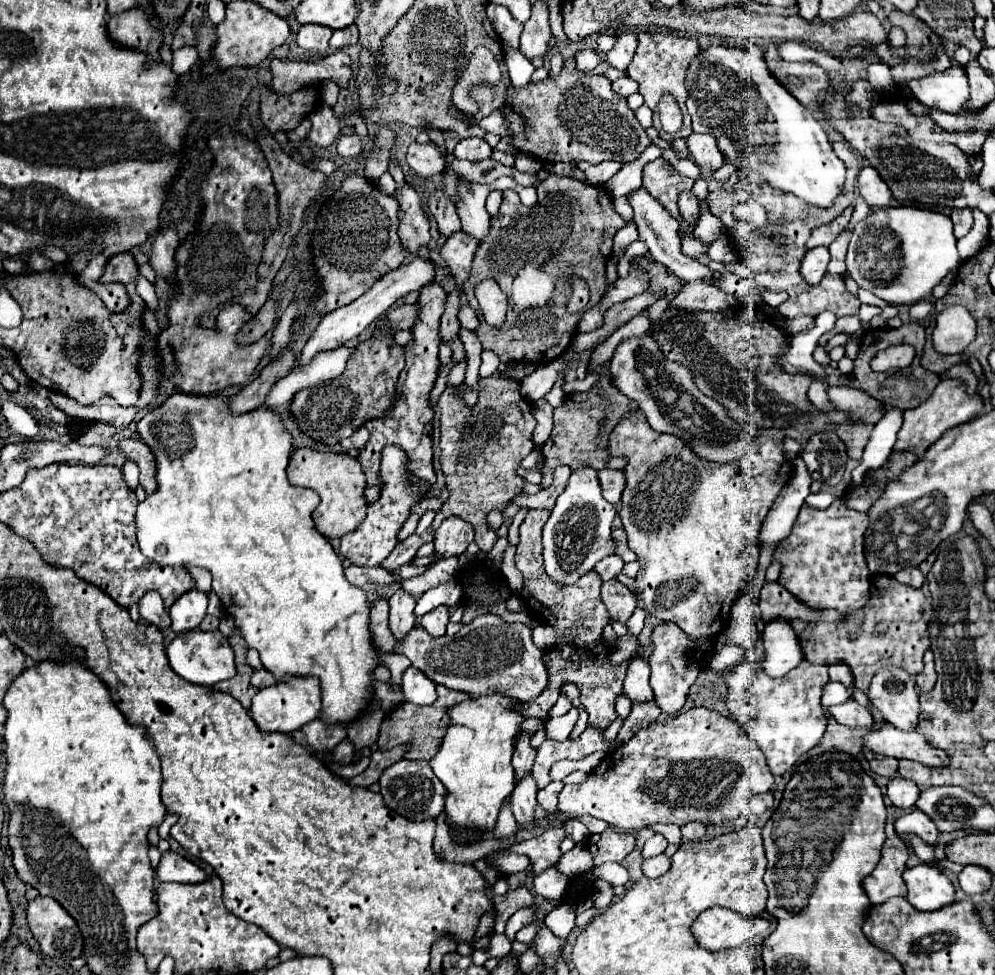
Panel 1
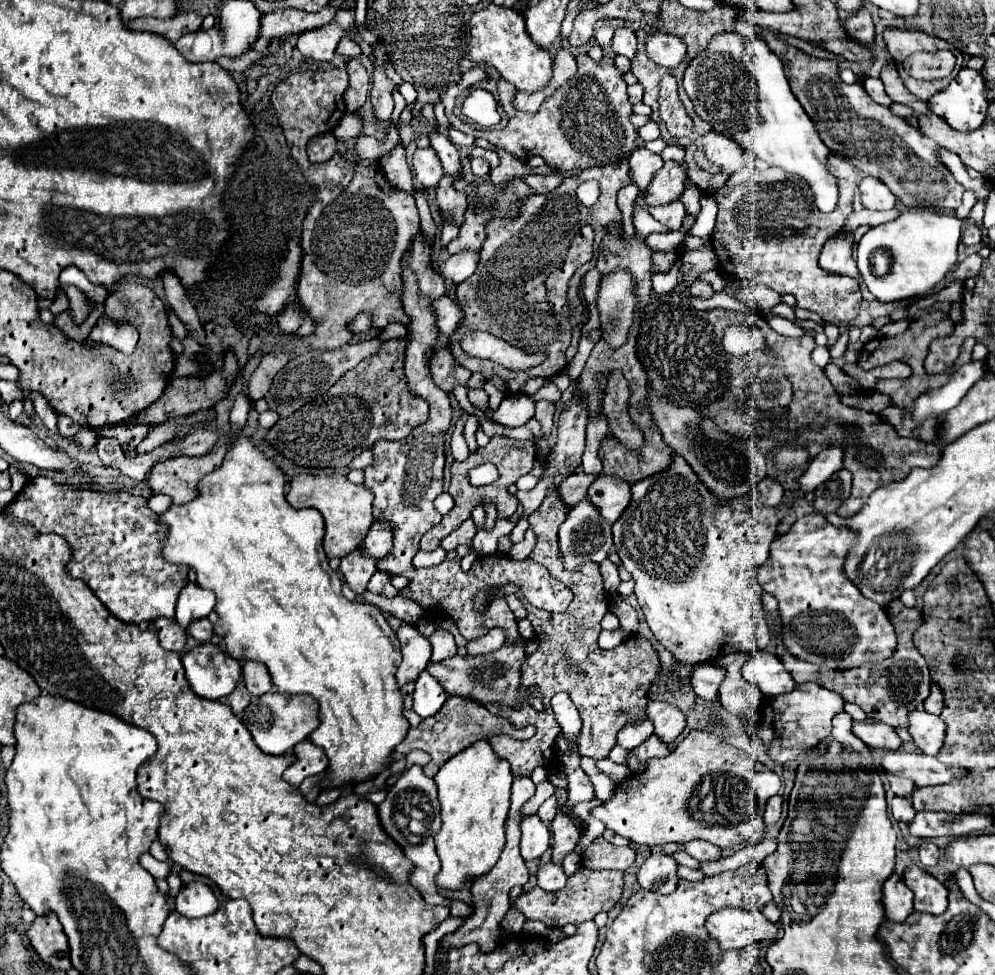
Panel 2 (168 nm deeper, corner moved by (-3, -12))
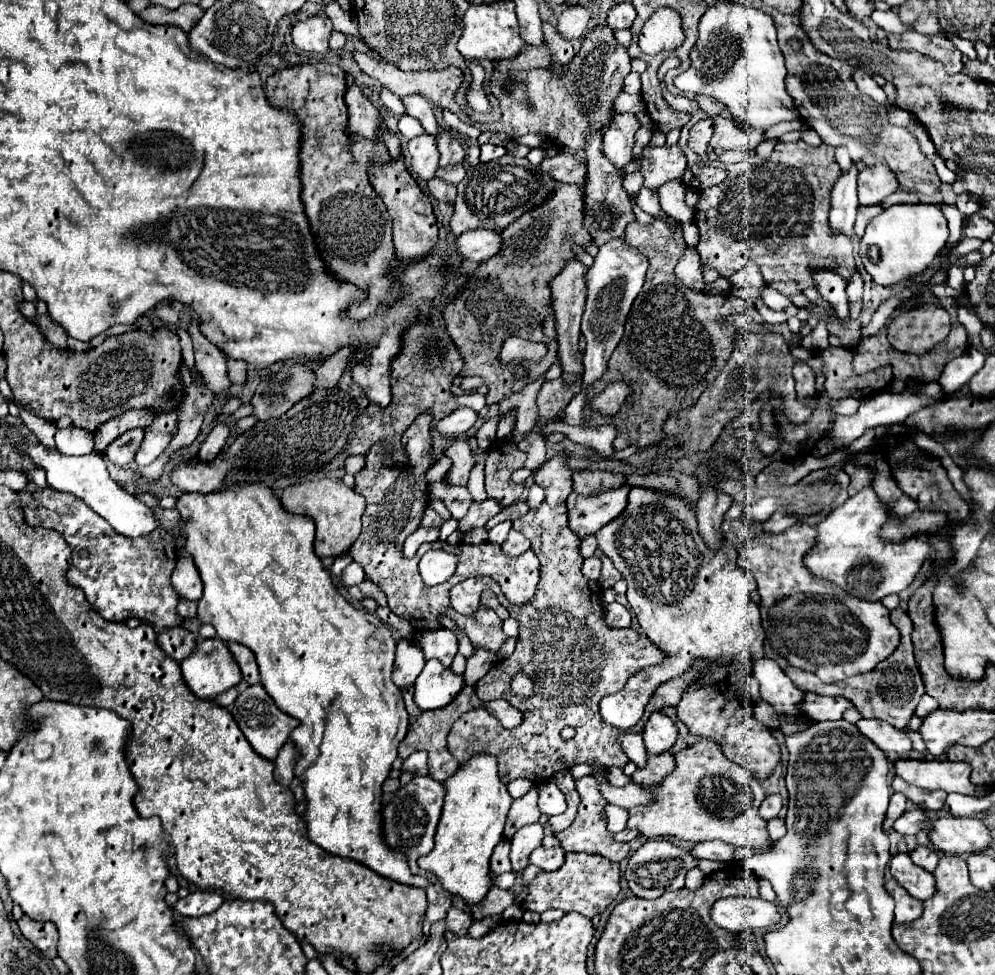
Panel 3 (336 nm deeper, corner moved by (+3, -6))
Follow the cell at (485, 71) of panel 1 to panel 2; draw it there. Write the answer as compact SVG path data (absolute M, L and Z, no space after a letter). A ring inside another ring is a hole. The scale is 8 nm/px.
M579 54L575 78L559 86L551 98L545 98L539 112L535 114L515 110L511 106L515 88L509 82L499 80L501 104L509 116L509 122L503 130L479 130L477 134L477 130L463 124L455 114L451 114L451 108L456 105L457 97L467 88L471 88L473 84L481 82L481 78L485 78L485 70L481 66L475 66L469 72L462 74L459 82L451 84L441 96L445 114L455 128L459 130L463 128L463 132L469 132L477 138L485 138L491 144L517 156L519 160L527 160L537 154L537 156L543 156L547 164L557 166L563 172L565 170L585 170L593 166L605 166L609 162L619 162L621 158L629 158L631 152L637 148L635 146L637 130L629 122L629 114L633 110L631 110L631 102L627 96L627 82L623 74L615 68L613 56L603 56L601 62L595 62L587 54Z

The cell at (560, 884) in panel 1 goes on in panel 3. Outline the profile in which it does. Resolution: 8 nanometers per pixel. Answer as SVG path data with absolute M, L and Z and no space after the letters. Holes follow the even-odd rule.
M535 848L531 852L531 864L541 868L543 872L553 872L559 870L565 862L565 852L563 848Z

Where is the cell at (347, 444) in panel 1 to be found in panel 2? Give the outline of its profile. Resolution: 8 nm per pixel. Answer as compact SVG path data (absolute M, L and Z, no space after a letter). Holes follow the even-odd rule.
M365 450L359 456L355 456L355 460L349 464L349 468L351 470L365 470L371 462L373 462L373 454L371 454L371 450Z

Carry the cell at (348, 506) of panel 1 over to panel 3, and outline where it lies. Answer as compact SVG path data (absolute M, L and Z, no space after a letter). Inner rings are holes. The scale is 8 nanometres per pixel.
M321 478L321 480L309 480L301 484L293 484L283 490L281 504L285 510L293 514L309 514L317 524L317 536L315 536L315 554L319 558L323 556L341 556L345 554L351 544L361 534L361 516L365 512L365 500L359 496L353 488L345 486L341 480Z

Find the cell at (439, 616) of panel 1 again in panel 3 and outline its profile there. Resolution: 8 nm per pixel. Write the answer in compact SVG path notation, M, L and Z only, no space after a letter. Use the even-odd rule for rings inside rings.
M447 628L423 630L417 634L417 644L421 646L425 658L437 658L443 666L451 666L453 656L457 654L457 638Z

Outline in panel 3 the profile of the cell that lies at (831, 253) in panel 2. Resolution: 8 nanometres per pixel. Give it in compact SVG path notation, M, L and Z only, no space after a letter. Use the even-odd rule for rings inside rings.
M853 164L851 172L843 174L831 192L831 214L829 214L831 232L841 232L845 236L853 234L855 214L859 208L855 180L857 180L857 166Z

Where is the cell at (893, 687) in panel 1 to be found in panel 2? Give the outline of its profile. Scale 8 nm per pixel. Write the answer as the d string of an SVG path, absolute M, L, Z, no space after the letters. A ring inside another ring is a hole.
M915 710L915 714L909 714L909 720L909 734L913 736L915 744L921 748L921 752L935 756L943 748L947 724L941 720L941 716L925 714L919 710Z

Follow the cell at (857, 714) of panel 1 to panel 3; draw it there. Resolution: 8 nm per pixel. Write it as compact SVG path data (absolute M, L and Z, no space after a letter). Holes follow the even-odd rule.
M861 718L857 722L857 728L883 752L909 752L911 750L909 736L903 730L891 728L891 724L883 724L883 720Z

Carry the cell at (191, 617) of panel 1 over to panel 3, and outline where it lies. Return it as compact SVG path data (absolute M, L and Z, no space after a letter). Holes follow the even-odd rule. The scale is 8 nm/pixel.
M179 558L177 566L171 574L171 586L179 594L179 598L187 602L197 602L203 592L203 584L199 572L191 558Z

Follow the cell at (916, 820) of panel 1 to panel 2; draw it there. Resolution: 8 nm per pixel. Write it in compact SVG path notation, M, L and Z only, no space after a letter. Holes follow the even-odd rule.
M923 842L919 848L919 862L923 868L933 868L939 862L939 848L933 842Z

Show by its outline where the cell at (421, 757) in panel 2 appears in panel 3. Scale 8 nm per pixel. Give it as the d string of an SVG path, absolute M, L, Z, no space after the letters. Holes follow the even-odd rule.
M413 752L413 754L405 760L401 772L427 774L427 752Z

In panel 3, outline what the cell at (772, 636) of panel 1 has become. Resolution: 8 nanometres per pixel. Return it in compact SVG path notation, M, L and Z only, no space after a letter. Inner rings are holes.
M759 658L751 666L751 676L759 680L759 692L765 702L769 702L779 718L783 734L793 734L809 728L809 722L799 712L803 692L785 676L779 664L771 658Z

